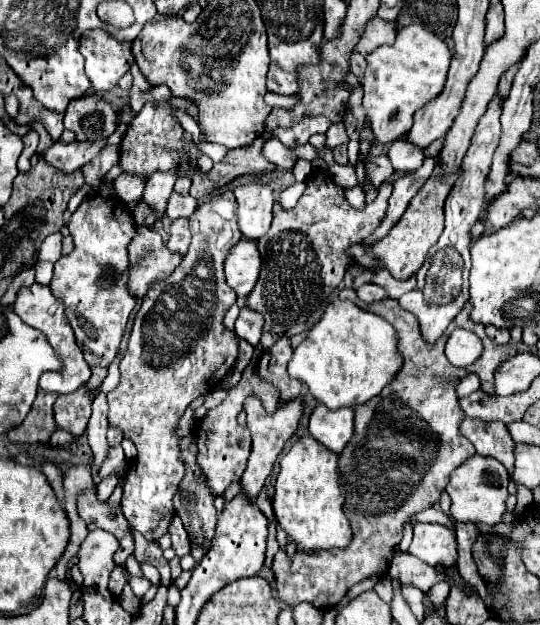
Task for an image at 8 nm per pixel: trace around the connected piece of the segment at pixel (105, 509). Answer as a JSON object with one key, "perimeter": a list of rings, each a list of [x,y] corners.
{"perimeter":[[[87,490],[77,498],[79,516],[85,520],[89,530],[103,528],[115,536],[119,536],[119,552],[115,554],[115,564],[125,564],[127,556],[133,552],[133,538],[129,536],[129,524],[121,512],[121,508],[113,508],[109,504],[101,504],[95,498],[95,492]]]}

